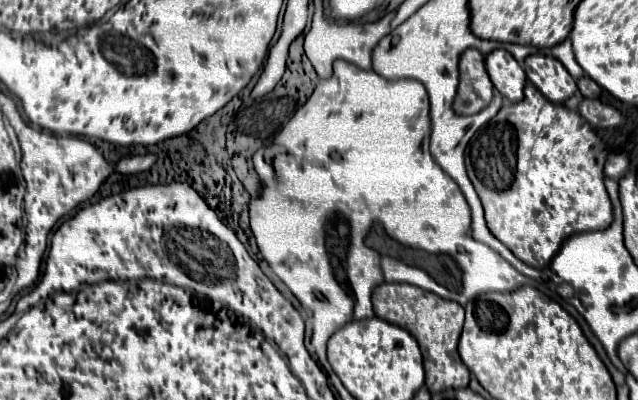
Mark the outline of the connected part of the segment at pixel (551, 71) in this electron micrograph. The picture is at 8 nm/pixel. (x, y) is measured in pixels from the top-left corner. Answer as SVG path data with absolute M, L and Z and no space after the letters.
M542 53L528 55L524 61L524 71L526 77L552 103L564 103L576 91L576 81L564 69L564 65L552 55L542 55Z

